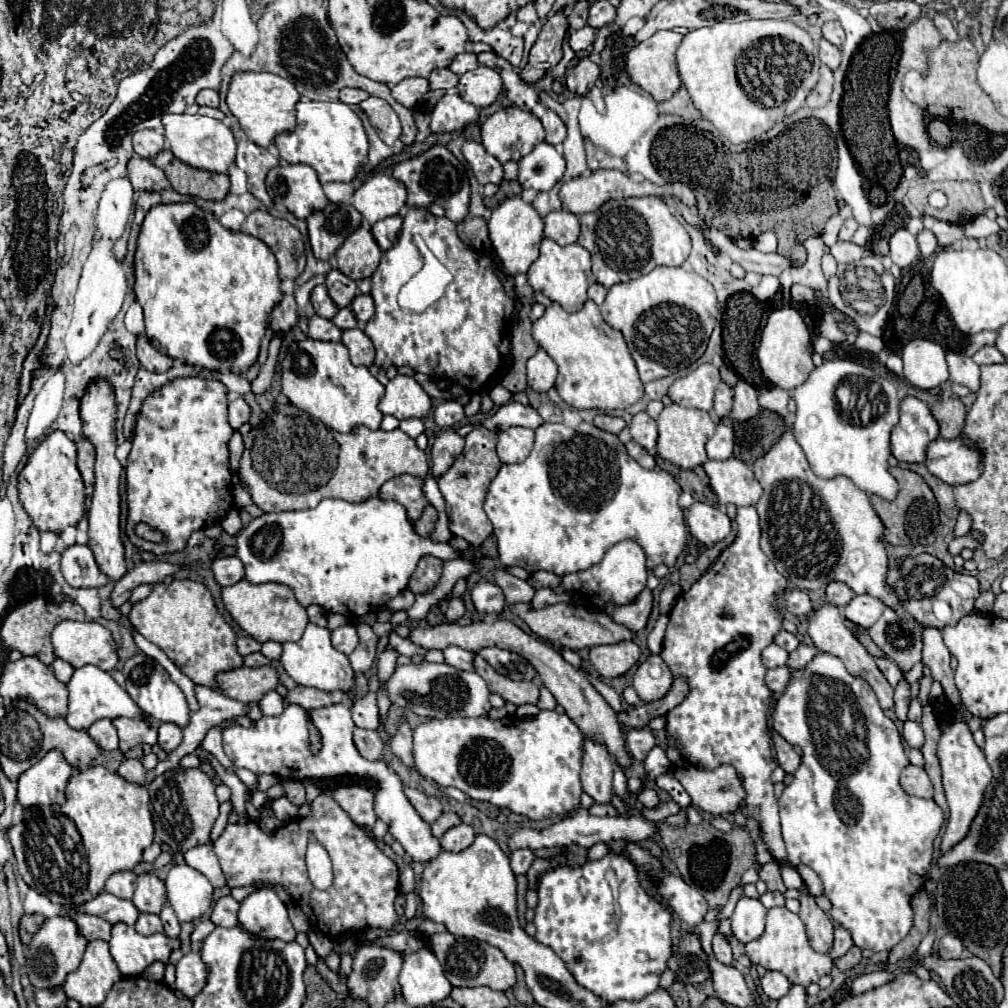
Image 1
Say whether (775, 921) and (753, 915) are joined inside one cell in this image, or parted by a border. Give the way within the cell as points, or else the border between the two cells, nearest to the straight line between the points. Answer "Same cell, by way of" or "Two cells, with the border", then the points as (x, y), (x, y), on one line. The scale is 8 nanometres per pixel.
Two cells, with the border (744, 944), (750, 943), (752, 940), (757, 940), (760, 936), (762, 936), (765, 930), (765, 919), (768, 913), (768, 909)

